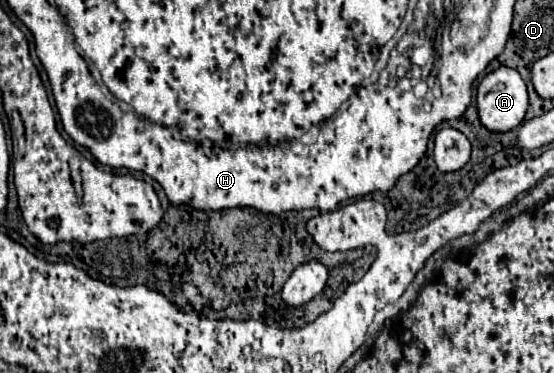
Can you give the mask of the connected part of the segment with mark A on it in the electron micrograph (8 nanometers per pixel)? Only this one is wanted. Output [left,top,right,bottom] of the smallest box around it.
[477,65,529,131]

